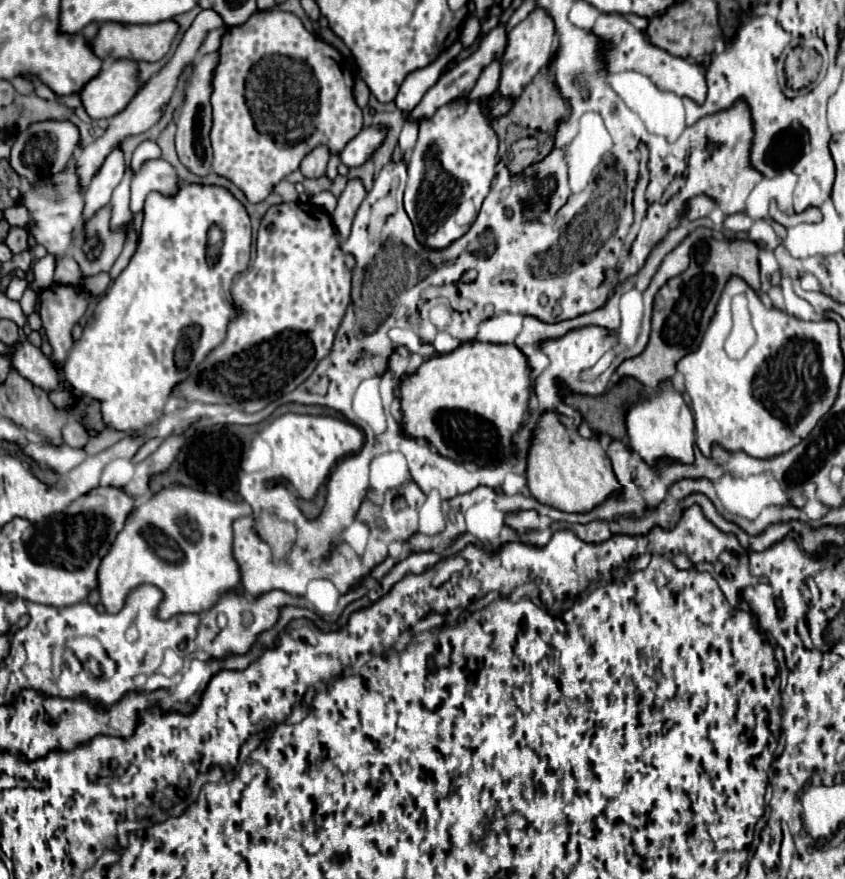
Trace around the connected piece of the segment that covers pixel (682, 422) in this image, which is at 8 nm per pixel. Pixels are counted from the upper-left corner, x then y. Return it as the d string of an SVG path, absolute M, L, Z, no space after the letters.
M662 382L656 398L642 398L642 402L638 402L638 406L634 406L634 410L630 410L630 414L626 416L626 426L630 448L652 468L660 458L668 458L670 462L678 464L694 462L694 416L686 406L682 394L672 388L672 382Z

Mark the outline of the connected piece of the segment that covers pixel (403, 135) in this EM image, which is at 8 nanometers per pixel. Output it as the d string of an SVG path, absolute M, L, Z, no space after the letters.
M406 122L400 132L400 140L398 140L398 146L404 152L404 162L406 162L406 158L410 158L410 152L416 144L416 138L418 138L418 122Z

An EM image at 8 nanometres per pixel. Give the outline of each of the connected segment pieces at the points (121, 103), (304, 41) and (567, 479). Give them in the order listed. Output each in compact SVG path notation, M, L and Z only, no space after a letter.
M118 59L111 64L102 61L98 78L86 84L80 98L84 102L86 112L94 118L112 118L122 112L134 94L140 90L138 82L138 66L132 60Z
M262 10L246 24L226 30L220 44L220 64L214 72L214 172L234 182L250 202L262 202L280 180L298 170L302 158L316 146L324 144L332 154L340 154L348 140L362 130L362 110L354 102L352 86L354 74L348 60L308 32L290 12Z
M546 412L542 414L530 452L526 480L530 494L562 512L590 512L602 504L608 496L620 494L622 486L616 480L612 462L596 438L582 438L572 418L564 414Z

